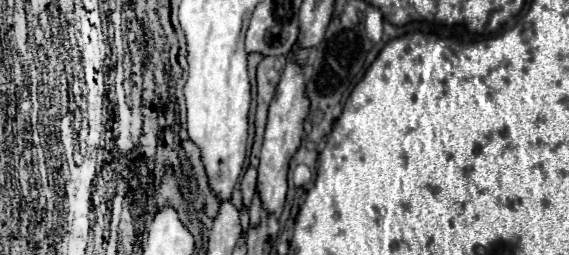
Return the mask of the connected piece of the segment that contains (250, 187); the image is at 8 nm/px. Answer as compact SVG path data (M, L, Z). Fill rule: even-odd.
M248 168L244 178L242 178L242 196L244 196L244 206L250 206L250 200L252 200L252 194L254 194L254 188L256 188L256 168Z

